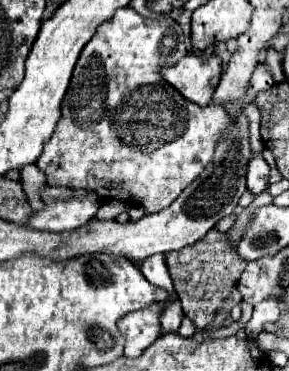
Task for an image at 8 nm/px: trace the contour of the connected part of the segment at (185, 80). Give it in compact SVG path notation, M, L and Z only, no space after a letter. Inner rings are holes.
M188 53L174 67L162 69L162 77L188 101L206 107L222 75L222 59L218 55L196 57Z

